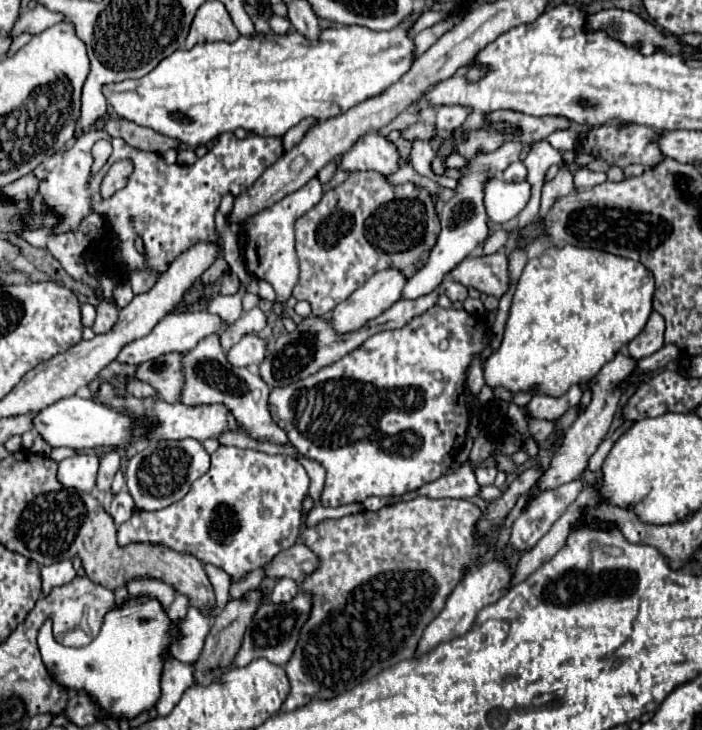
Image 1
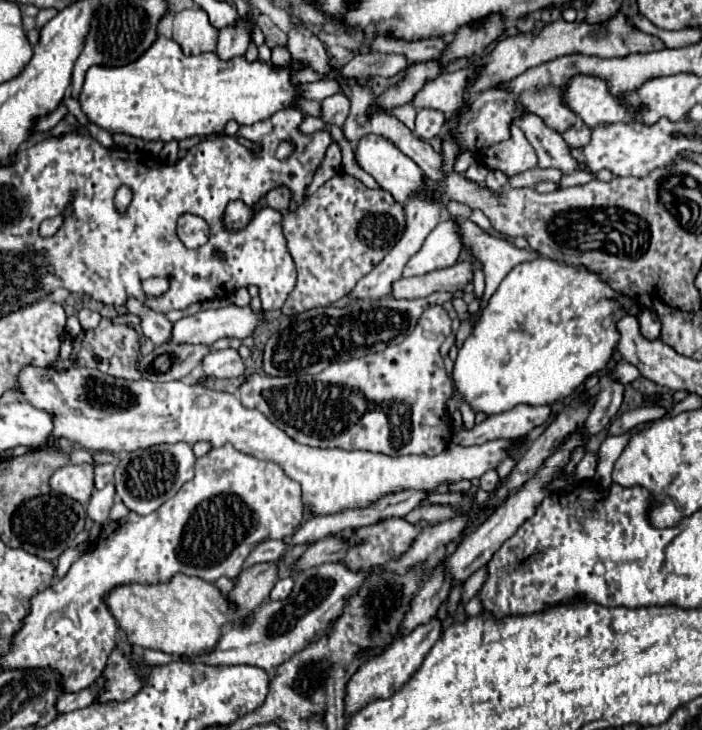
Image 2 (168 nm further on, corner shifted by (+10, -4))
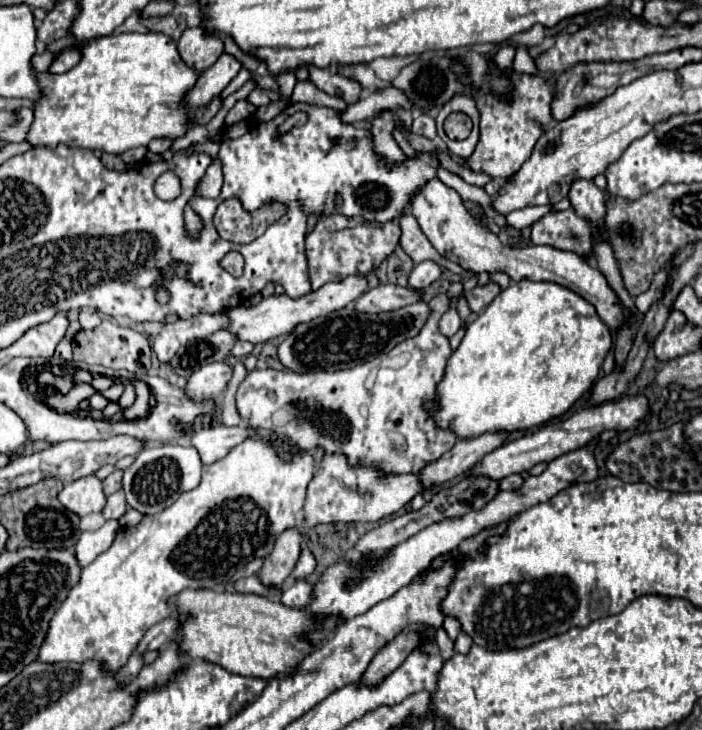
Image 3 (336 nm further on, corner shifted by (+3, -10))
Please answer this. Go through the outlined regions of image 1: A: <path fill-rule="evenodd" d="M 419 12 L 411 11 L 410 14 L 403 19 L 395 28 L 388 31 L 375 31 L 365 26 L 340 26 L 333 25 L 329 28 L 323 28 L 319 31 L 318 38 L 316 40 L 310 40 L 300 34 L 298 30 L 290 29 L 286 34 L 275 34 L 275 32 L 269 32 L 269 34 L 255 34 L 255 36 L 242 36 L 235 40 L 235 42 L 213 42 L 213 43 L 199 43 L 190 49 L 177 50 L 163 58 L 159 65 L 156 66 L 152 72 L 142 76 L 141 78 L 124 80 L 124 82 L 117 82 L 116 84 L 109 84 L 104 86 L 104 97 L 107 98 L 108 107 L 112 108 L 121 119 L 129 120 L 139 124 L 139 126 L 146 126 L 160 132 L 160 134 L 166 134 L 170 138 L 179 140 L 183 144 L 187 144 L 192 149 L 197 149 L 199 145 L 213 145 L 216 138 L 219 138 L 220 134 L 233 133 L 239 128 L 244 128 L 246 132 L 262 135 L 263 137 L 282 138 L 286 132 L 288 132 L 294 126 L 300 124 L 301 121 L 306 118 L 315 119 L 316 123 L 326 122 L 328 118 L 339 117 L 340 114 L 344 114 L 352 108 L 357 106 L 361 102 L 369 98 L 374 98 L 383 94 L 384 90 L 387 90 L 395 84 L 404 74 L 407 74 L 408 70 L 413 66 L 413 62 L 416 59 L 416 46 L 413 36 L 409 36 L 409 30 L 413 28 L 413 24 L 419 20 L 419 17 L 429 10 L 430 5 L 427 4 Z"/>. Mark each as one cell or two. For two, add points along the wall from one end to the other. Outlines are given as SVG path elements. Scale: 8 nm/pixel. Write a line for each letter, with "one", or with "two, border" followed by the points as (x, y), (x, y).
A: one

